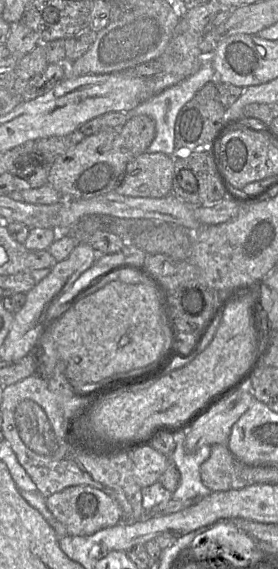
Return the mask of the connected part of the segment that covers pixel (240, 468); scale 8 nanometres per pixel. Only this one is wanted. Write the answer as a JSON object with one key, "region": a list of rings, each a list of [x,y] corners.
{"region":[[[215,444],[210,446],[210,456],[200,467],[201,481],[207,488],[210,489],[211,492],[222,492],[222,491],[242,489],[246,486],[249,486],[249,467],[259,467],[259,466],[248,466],[244,464],[243,462],[239,461],[236,457],[234,457],[232,453],[230,452],[230,450],[227,448],[227,446],[221,445],[221,444]]]}

